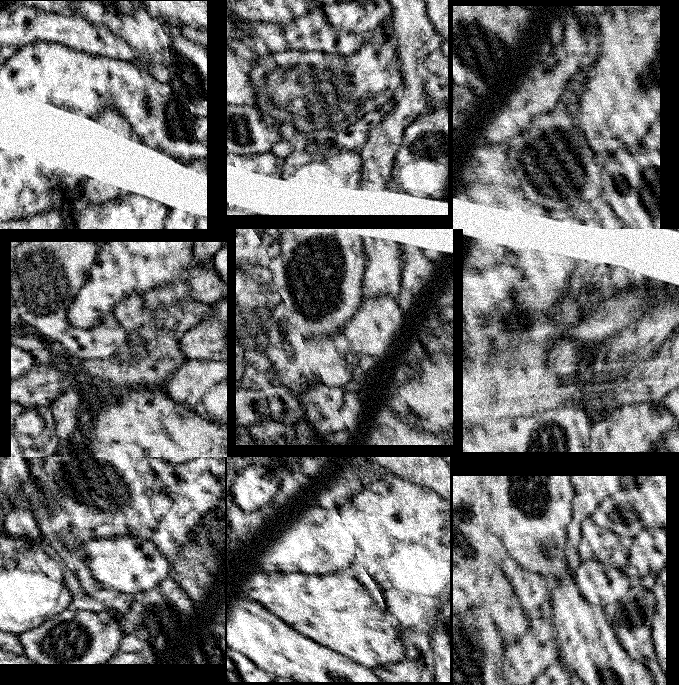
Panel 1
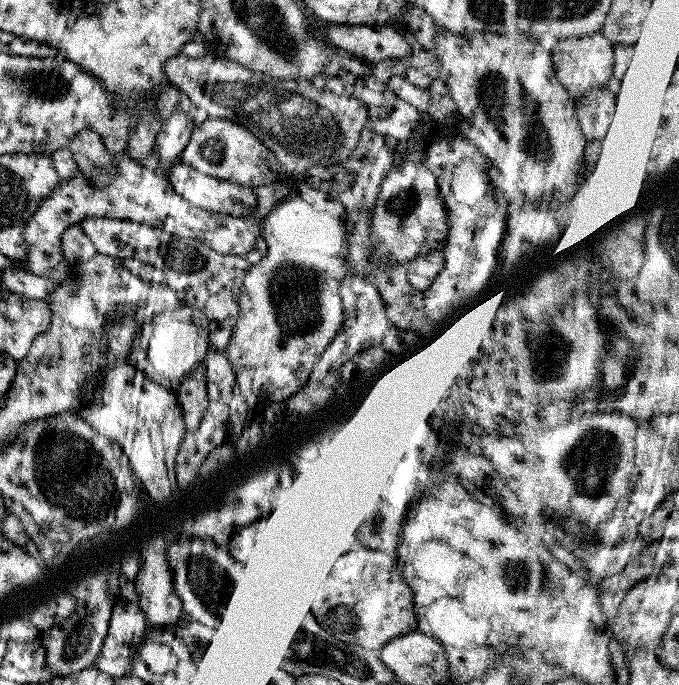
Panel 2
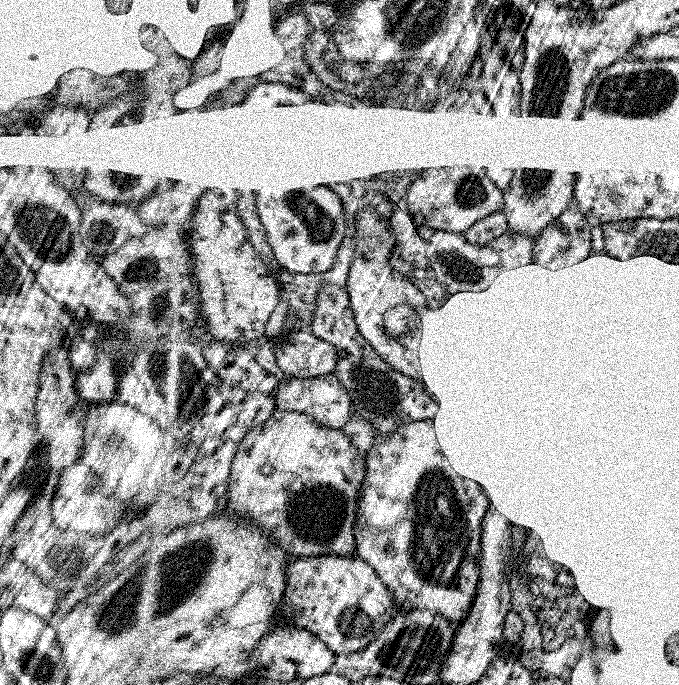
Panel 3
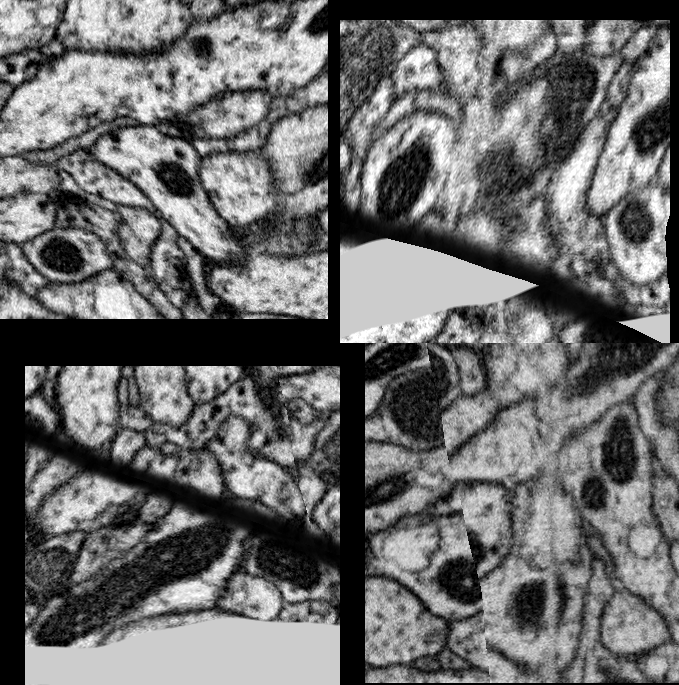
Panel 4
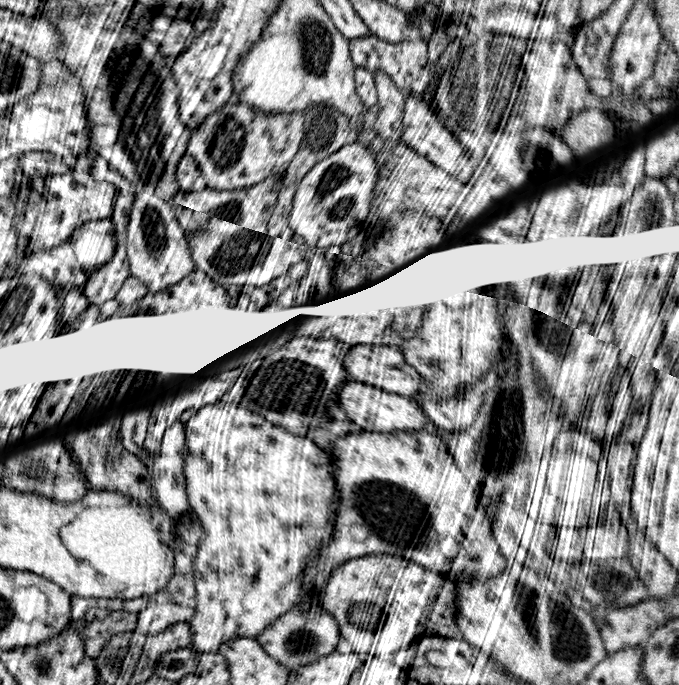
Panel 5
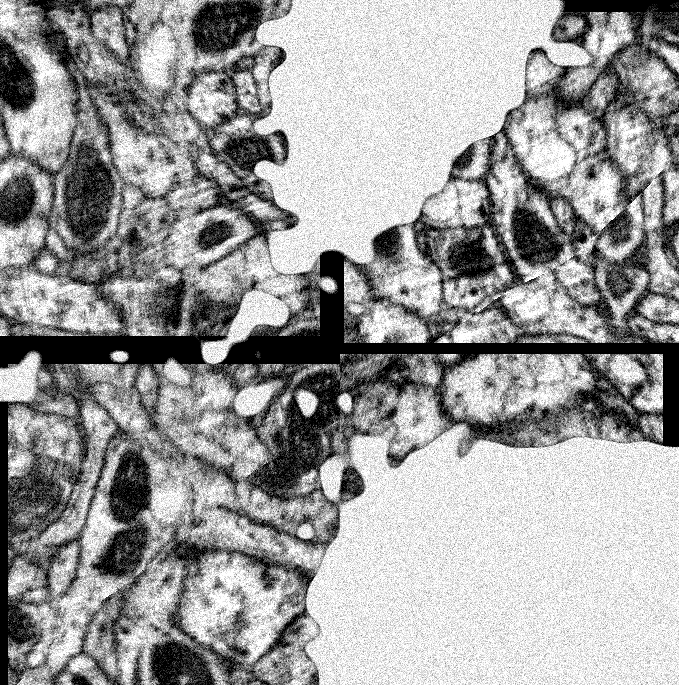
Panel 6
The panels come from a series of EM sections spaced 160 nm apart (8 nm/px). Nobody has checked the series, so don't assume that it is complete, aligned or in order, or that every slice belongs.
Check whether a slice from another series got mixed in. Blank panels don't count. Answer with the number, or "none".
none

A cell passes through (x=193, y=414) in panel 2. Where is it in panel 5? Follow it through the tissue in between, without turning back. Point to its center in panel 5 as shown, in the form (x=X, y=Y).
(x=134, y=424)

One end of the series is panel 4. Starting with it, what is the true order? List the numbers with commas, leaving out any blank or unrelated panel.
4, 6, 1, 2, 3, 5

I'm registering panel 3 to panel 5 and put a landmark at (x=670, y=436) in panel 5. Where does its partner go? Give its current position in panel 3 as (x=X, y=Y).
(x=26, y=409)

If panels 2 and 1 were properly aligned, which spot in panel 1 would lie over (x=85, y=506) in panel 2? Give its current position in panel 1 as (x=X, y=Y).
(x=96, y=503)

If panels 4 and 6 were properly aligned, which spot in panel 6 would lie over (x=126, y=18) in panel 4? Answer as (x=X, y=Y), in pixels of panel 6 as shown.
(x=509, y=370)

